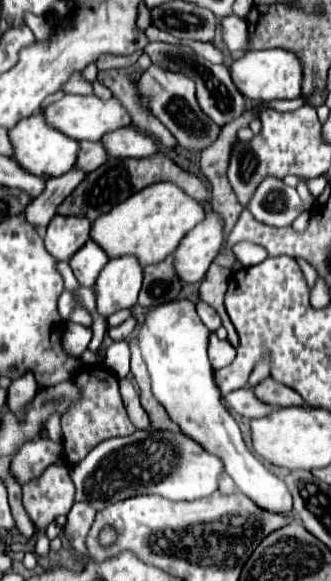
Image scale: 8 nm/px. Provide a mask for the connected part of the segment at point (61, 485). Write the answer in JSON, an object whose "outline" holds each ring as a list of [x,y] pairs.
{"outline":[[[64,464],[50,466],[50,470],[46,470],[46,474],[42,474],[42,478],[24,484],[22,486],[22,504],[38,530],[44,530],[58,514],[68,514],[70,506],[74,504],[74,484],[70,482],[68,468]]]}

